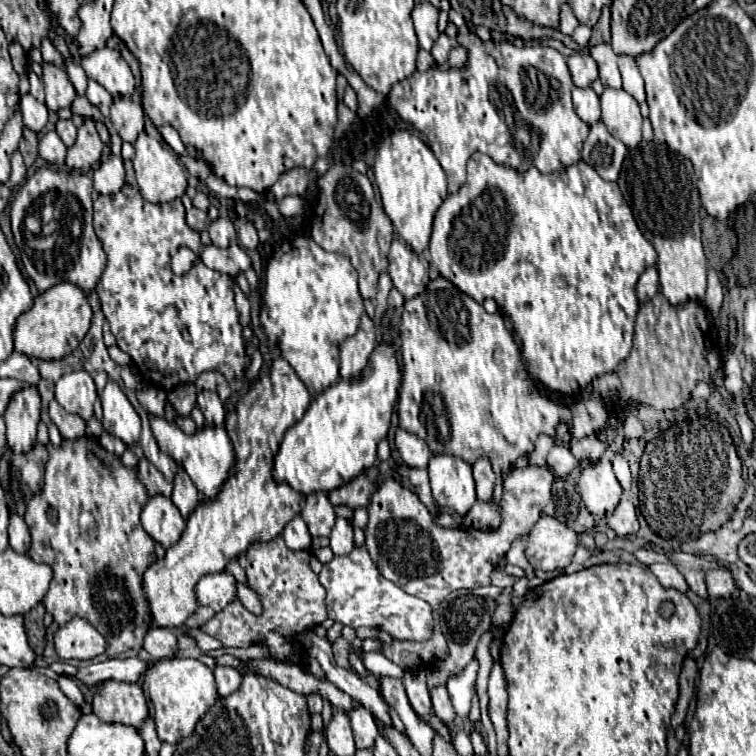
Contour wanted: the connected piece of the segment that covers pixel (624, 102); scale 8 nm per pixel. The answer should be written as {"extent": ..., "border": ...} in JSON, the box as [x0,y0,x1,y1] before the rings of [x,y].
{"extent":[600,87,642,147],"border":[[[606,87],[600,95],[602,103],[602,123],[606,129],[626,143],[626,147],[636,147],[642,141],[642,115],[636,99],[624,89]]]}

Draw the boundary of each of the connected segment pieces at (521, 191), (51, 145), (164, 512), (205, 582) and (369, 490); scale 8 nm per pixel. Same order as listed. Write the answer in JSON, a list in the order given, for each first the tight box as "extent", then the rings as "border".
[{"extent":[430,153,656,395],"border":[[[474,153],[468,161],[468,179],[460,187],[458,193],[448,195],[444,203],[440,205],[432,237],[430,237],[430,267],[436,269],[444,279],[452,281],[462,293],[474,297],[482,295],[484,299],[494,299],[500,307],[502,315],[508,317],[508,323],[512,327],[514,341],[520,349],[520,359],[526,367],[526,375],[534,385],[544,385],[550,391],[562,393],[562,395],[580,395],[594,377],[604,375],[608,371],[616,371],[618,365],[628,359],[632,351],[632,335],[634,335],[634,323],[638,313],[638,297],[636,297],[636,281],[642,275],[642,271],[648,265],[656,265],[656,251],[652,243],[646,241],[646,237],[640,233],[636,219],[632,215],[632,209],[624,201],[620,189],[616,183],[604,181],[590,165],[584,161],[578,161],[576,165],[568,167],[564,173],[548,173],[542,175],[536,167],[520,173],[506,165],[496,165],[490,157],[482,153]]]},{"extent":[40,131,66,167],"border":[[[48,131],[42,139],[40,139],[40,157],[56,167],[64,167],[64,159],[66,159],[66,145],[62,143],[62,139],[58,137],[56,131]]]},{"extent":[140,495,186,549],"border":[[[154,495],[140,515],[144,531],[166,549],[178,543],[186,529],[186,519],[180,515],[178,507],[174,507],[172,499],[162,499],[162,495]]]},{"extent":[198,571,236,611],"border":[[[222,571],[214,575],[206,575],[198,583],[198,603],[210,605],[212,609],[220,611],[232,601],[236,601],[236,579],[232,573]]]},{"extent":[328,473,374,509],"border":[[[362,473],[356,479],[352,479],[350,483],[342,485],[340,489],[330,491],[328,499],[334,505],[346,505],[346,507],[358,509],[358,507],[368,507],[372,493],[374,493],[374,483],[370,481],[370,477],[366,473]]]}]

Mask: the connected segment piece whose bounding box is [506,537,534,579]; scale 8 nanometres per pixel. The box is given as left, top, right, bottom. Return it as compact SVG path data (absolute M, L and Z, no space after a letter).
M518 537L514 543L512 543L512 547L510 547L510 557L506 557L508 559L508 563L512 563L512 565L520 565L524 571L526 571L526 577L530 579L530 577L534 577L534 569L530 567L530 563L528 563L528 559L524 557L524 547L526 547L526 537Z

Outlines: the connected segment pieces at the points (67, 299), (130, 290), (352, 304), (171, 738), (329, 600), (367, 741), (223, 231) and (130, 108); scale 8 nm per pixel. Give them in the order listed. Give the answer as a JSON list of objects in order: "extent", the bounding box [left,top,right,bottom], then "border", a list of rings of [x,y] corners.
[{"extent":[14,283,92,359],"border":[[[58,283],[40,293],[34,299],[32,309],[18,317],[14,329],[14,347],[28,357],[62,359],[62,355],[70,355],[70,351],[74,351],[74,347],[78,347],[78,343],[84,339],[86,331],[90,329],[90,319],[92,309],[86,293],[74,283]]]},{"extent":[94,185,248,391],"border":[[[126,185],[120,193],[108,197],[100,195],[94,201],[94,231],[108,255],[106,269],[96,285],[104,317],[116,335],[116,345],[134,359],[144,379],[162,391],[174,391],[174,387],[182,383],[196,383],[198,375],[206,371],[220,371],[230,381],[242,375],[248,357],[244,353],[242,327],[234,305],[232,279],[224,273],[208,269],[202,261],[196,261],[194,267],[182,277],[170,271],[172,249],[186,245],[194,253],[204,251],[200,233],[186,223],[186,211],[180,199],[154,205],[142,199],[136,185]]]},{"extent":[260,237,364,393],"border":[[[296,237],[282,243],[280,249],[274,251],[264,273],[260,325],[270,345],[276,345],[280,349],[280,357],[290,363],[290,367],[296,371],[310,393],[322,393],[340,379],[338,367],[342,343],[358,331],[360,317],[364,313],[364,301],[358,291],[358,273],[352,267],[350,259],[346,259],[346,255],[324,251],[310,237]]]},{"extent":[144,657,218,745],"border":[[[170,657],[160,659],[146,671],[144,683],[148,687],[148,697],[154,703],[154,721],[158,727],[160,741],[176,745],[178,741],[190,737],[194,733],[196,723],[200,717],[216,703],[218,691],[214,673],[198,659],[184,659],[184,657]]]},{"extent":[320,545,432,641],"border":[[[366,545],[354,547],[348,555],[336,555],[320,571],[326,589],[326,611],[332,621],[348,627],[380,627],[394,639],[426,641],[432,633],[432,609],[426,601],[408,595],[400,585],[388,581],[378,571]]]},{"extent":[348,707,378,749],"border":[[[364,707],[354,709],[348,713],[350,723],[352,723],[352,731],[354,731],[354,741],[358,749],[366,749],[374,745],[374,739],[378,735],[378,727],[370,715],[370,711],[366,711]]]},{"extent":[208,217,238,247],"border":[[[228,217],[216,219],[216,221],[210,225],[208,233],[210,233],[210,239],[212,239],[212,243],[214,243],[216,247],[230,247],[230,245],[238,243],[238,231],[236,231],[234,223],[232,223]]]},{"extent":[110,97,144,143],"border":[[[122,97],[112,103],[110,107],[110,121],[122,141],[134,143],[138,133],[144,129],[144,111],[138,101],[132,101],[130,97]]]}]

